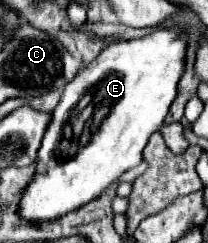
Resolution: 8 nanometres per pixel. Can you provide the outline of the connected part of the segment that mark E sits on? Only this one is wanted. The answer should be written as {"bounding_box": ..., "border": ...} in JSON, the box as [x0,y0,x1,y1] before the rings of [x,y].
{"bounding_box":[20,25,188,221],"border":[[[178,25],[156,29],[146,37],[110,43],[90,65],[82,69],[64,87],[58,107],[52,111],[52,121],[44,133],[38,151],[36,175],[26,187],[20,201],[20,217],[26,221],[42,221],[62,217],[84,203],[96,199],[124,171],[140,165],[142,151],[152,133],[156,133],[176,97],[176,85],[184,73],[188,35]]]}

